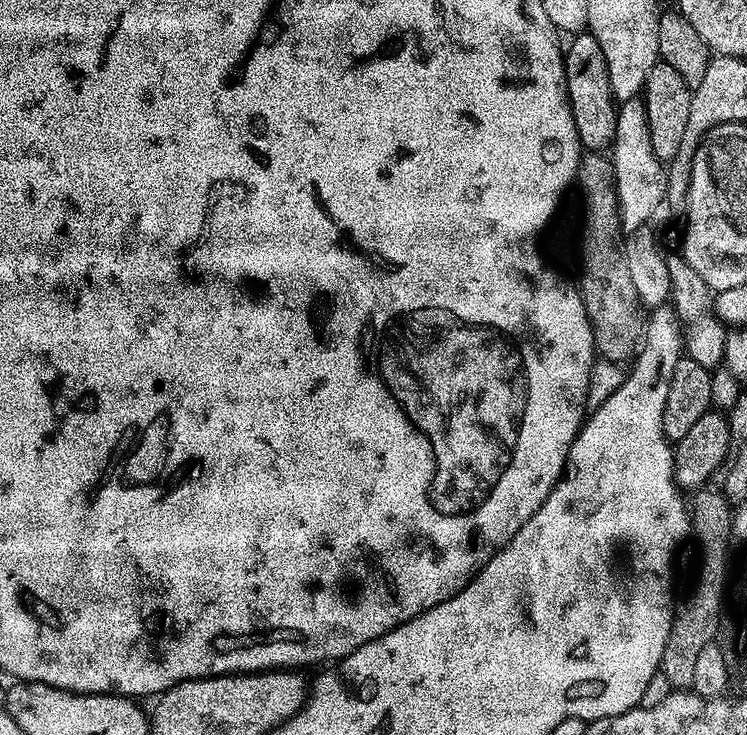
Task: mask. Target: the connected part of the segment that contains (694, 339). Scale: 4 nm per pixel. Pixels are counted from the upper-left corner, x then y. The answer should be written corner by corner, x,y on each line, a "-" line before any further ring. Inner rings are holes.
683,255
668,256
668,273
672,287
670,306
676,311
676,319
680,322
687,359
698,362
703,368
709,370
721,367
724,364
728,328
716,312
716,301
712,289
706,286
706,282
702,282
700,275
694,271
694,266
684,261

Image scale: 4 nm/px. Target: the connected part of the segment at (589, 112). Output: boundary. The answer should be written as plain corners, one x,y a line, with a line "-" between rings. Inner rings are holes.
581,30
567,41
563,49
564,77
570,110
574,114
574,126
578,130
581,145
588,150
604,150
616,138
616,109
618,101
610,90
606,58
602,58
602,46
591,32

